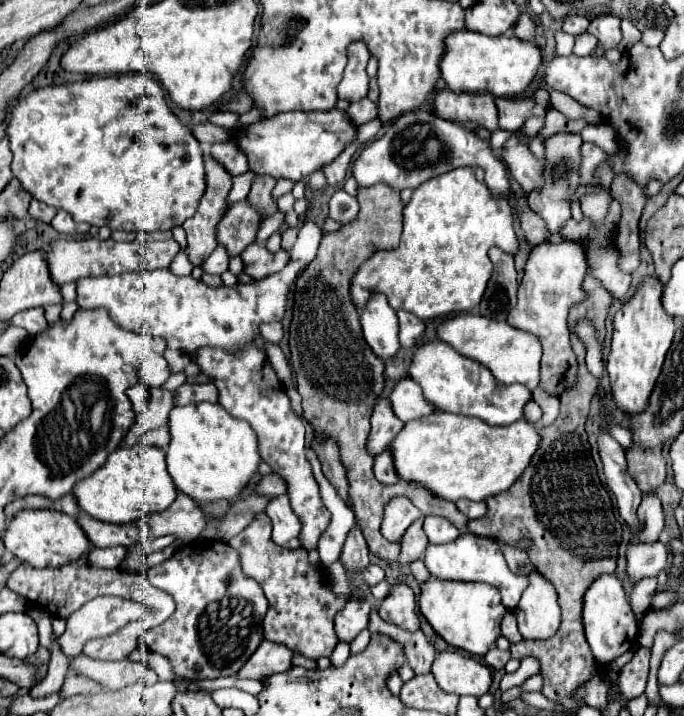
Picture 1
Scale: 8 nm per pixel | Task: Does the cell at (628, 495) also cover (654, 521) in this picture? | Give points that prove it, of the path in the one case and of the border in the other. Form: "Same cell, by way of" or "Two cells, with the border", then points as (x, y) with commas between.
Two cells, with the border (632, 533), (637, 533), (639, 532), (639, 530), (641, 530), (641, 521), (637, 516), (637, 510), (640, 506), (643, 494)

